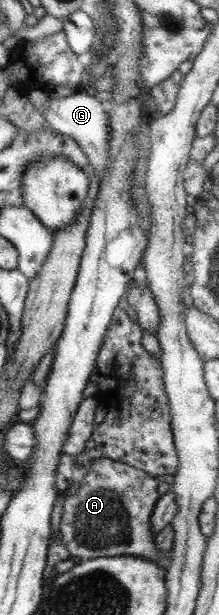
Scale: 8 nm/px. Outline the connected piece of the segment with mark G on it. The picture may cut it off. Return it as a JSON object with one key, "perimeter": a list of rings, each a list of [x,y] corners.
{"perimeter":[[[81,89],[63,98],[53,99],[47,95],[46,107],[39,113],[46,120],[48,128],[71,137],[81,147],[88,160],[87,168],[93,168],[99,180],[106,173],[106,140],[110,131],[105,105],[96,100],[91,91]]]}

